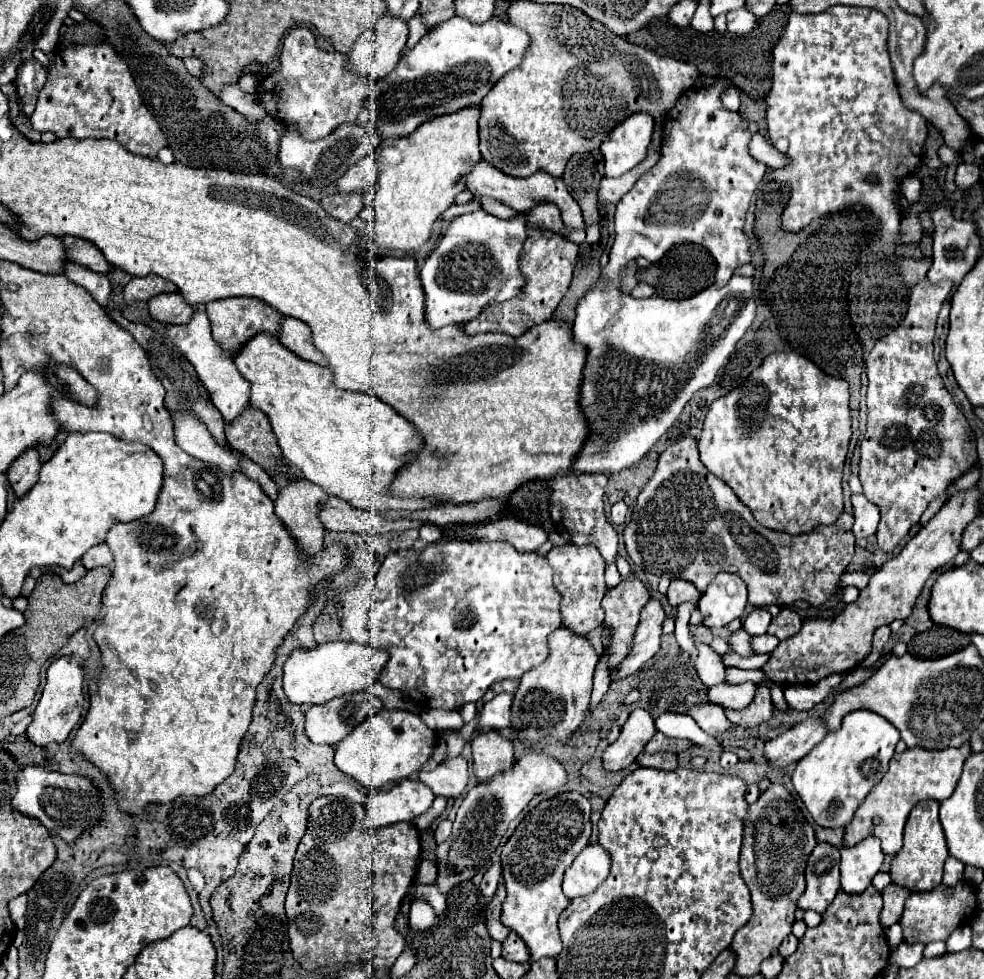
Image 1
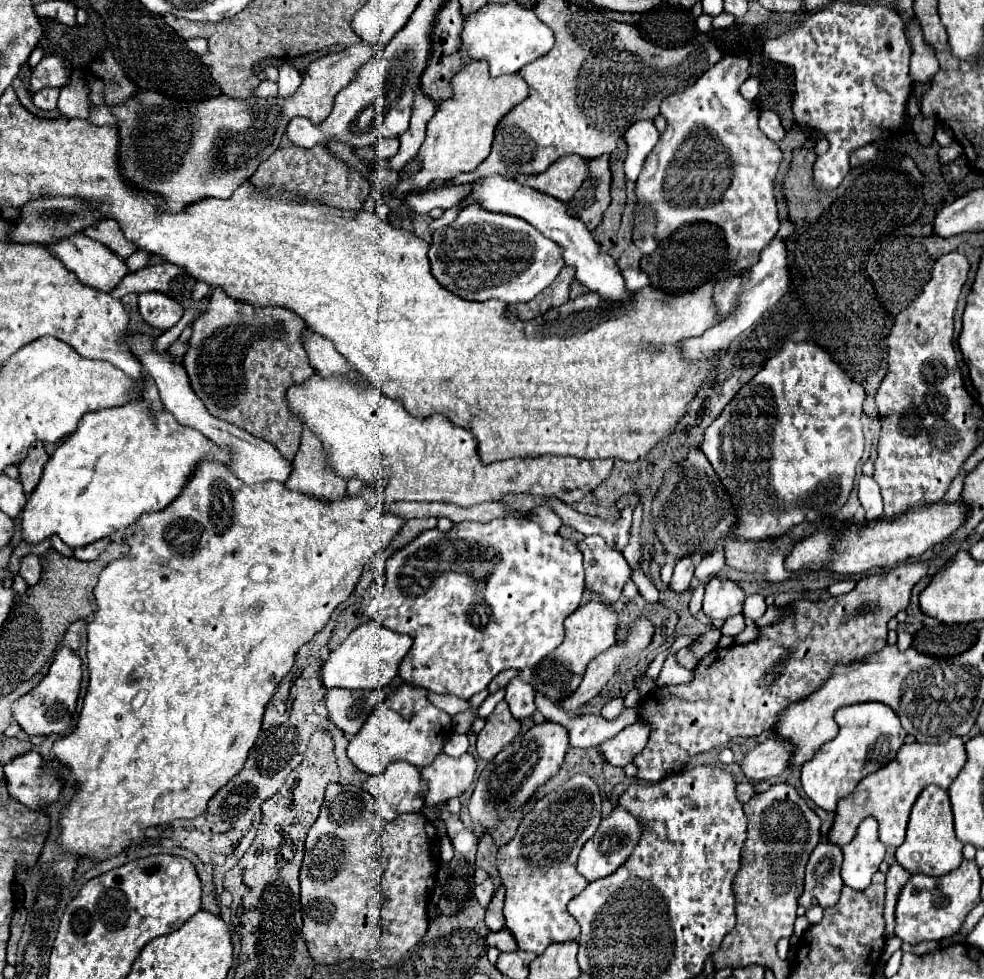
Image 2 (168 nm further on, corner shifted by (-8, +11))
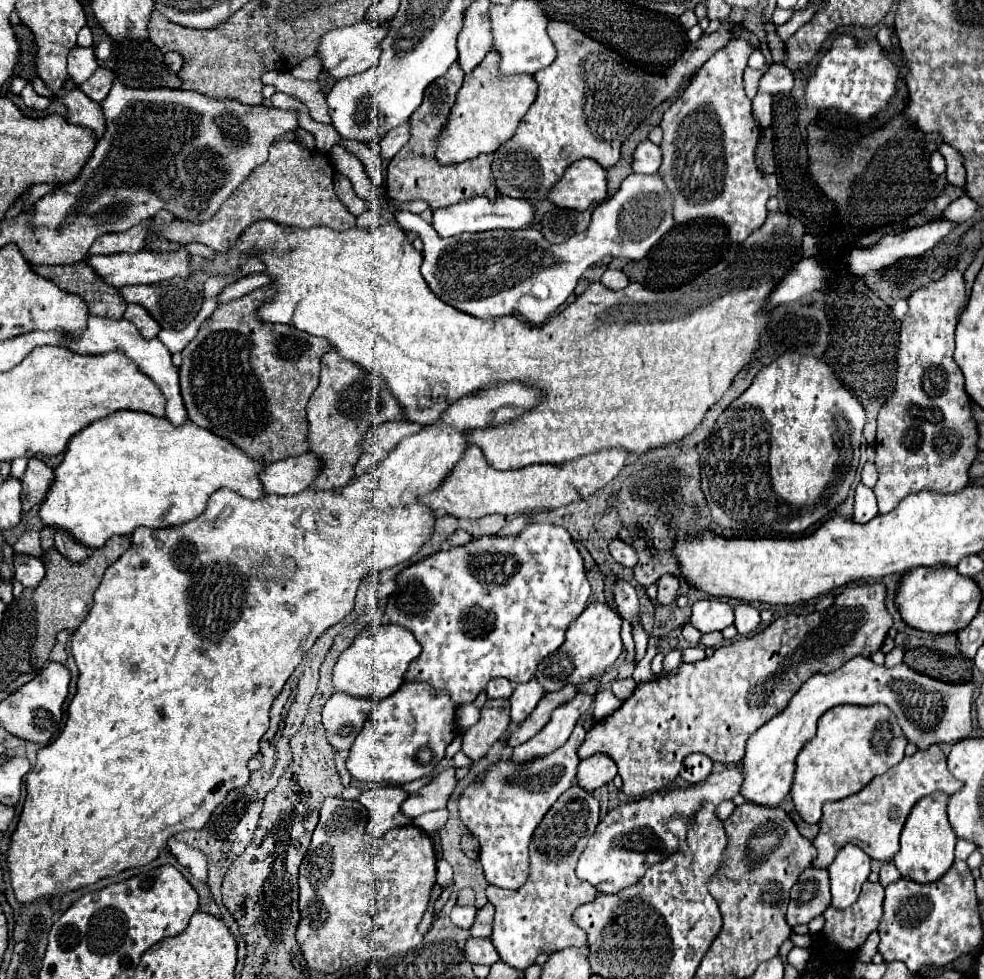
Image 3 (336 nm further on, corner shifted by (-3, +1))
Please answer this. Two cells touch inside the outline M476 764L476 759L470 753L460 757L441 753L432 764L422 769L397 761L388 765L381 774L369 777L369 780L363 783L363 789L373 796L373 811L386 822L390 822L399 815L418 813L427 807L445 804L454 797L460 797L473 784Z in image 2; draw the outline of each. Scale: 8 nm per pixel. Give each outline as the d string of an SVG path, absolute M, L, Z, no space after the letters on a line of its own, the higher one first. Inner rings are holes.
M441 753L432 764L422 768L421 776L426 785L426 807L445 804L454 797L460 797L473 784L476 764L476 759L470 753L460 757Z
M397 761L388 765L381 774L369 777L363 789L373 796L373 811L386 822L427 808L421 769L410 763Z

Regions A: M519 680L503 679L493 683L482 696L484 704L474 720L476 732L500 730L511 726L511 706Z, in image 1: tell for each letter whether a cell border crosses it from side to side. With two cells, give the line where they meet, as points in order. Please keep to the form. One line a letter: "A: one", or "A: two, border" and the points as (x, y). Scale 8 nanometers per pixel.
A: two, border (512, 694), (510, 692), (500, 692), (484, 703)

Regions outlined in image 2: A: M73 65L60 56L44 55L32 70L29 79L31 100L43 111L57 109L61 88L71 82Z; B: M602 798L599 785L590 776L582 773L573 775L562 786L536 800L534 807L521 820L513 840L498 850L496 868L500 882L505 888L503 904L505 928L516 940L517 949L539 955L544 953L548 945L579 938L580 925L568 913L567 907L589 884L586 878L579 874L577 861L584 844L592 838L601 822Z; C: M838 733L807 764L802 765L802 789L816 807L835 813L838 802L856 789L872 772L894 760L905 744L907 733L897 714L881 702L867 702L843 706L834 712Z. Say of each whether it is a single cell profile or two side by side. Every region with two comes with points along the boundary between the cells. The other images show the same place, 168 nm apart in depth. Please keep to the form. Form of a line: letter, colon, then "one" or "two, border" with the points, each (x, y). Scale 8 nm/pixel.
A: two, border (60, 89), (45, 86), (31, 93)
B: one
C: one

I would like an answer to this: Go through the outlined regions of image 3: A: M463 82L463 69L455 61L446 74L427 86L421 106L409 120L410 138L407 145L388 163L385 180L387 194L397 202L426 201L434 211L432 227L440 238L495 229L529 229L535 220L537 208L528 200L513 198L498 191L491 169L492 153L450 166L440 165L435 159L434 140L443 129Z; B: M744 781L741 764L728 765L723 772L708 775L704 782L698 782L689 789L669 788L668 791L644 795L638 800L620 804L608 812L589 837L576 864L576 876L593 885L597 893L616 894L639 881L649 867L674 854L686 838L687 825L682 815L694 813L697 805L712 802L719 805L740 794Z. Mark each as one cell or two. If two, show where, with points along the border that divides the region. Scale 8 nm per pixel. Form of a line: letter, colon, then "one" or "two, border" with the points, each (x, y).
A: two, border (497, 190), (492, 196), (485, 194), (474, 195), (433, 210)
B: one

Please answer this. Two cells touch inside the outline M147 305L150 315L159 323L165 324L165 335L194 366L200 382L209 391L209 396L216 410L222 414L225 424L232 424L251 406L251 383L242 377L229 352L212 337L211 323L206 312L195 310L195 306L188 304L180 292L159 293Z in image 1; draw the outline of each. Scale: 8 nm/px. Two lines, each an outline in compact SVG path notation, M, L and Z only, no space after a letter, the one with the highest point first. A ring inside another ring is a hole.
M180 292L159 293L147 305L150 315L161 324L184 325L195 312L195 306L188 304Z
M195 310L188 323L184 325L165 324L165 327L165 335L172 340L184 358L194 366L200 382L209 391L209 396L216 410L222 414L225 424L232 424L251 406L251 383L242 377L229 352L212 337L211 323L206 312Z

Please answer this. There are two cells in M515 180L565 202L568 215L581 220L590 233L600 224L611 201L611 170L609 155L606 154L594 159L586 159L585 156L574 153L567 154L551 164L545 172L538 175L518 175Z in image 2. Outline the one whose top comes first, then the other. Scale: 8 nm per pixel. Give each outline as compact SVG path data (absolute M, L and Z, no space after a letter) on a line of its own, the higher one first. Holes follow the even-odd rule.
M567 154L551 164L545 172L538 175L518 175L515 180L568 203L578 188L591 176L588 161L585 156Z
M609 155L589 159L591 176L578 188L578 191L565 203L568 215L581 220L589 232L600 224L604 211L611 201L611 170Z

